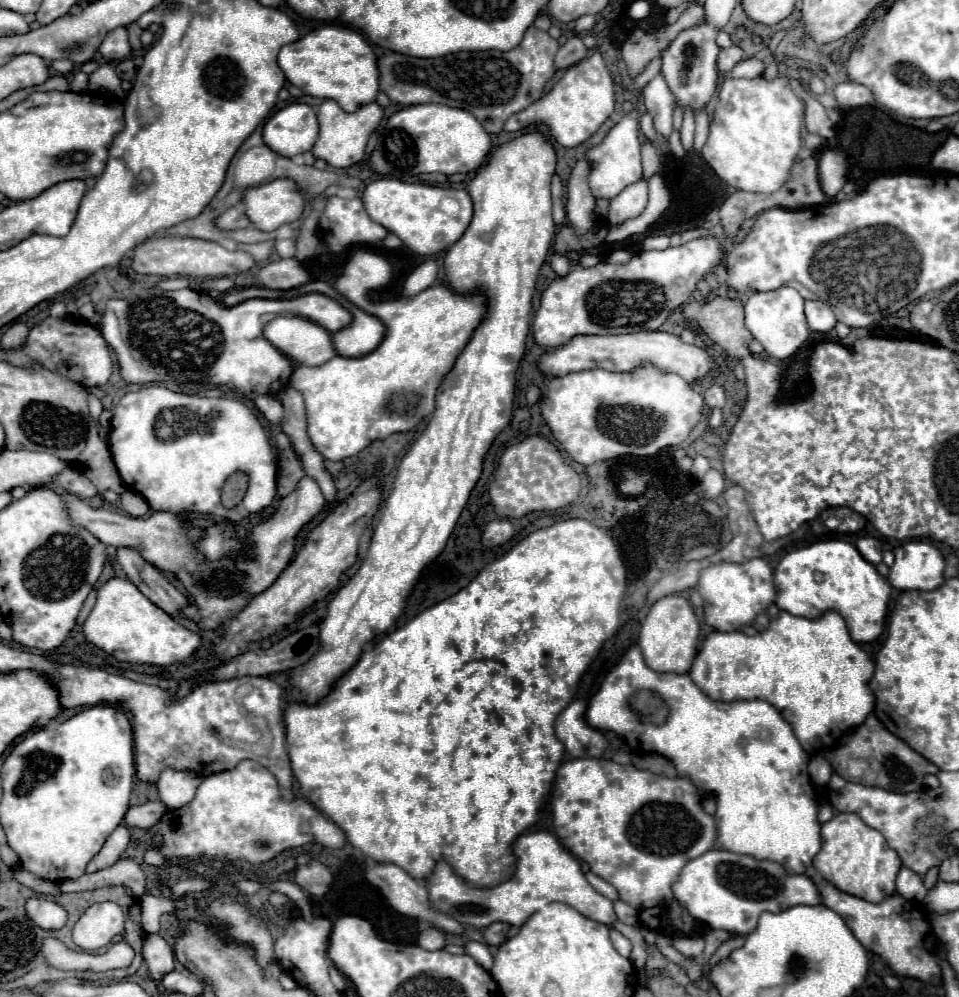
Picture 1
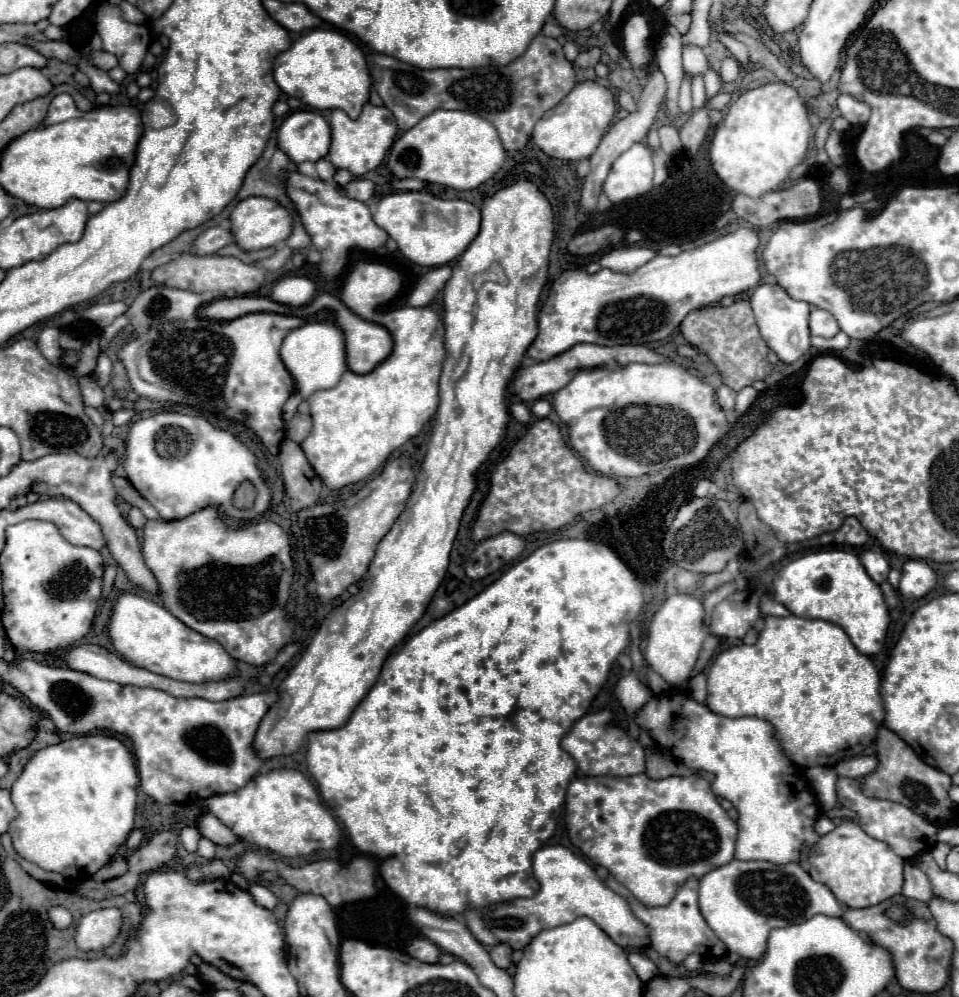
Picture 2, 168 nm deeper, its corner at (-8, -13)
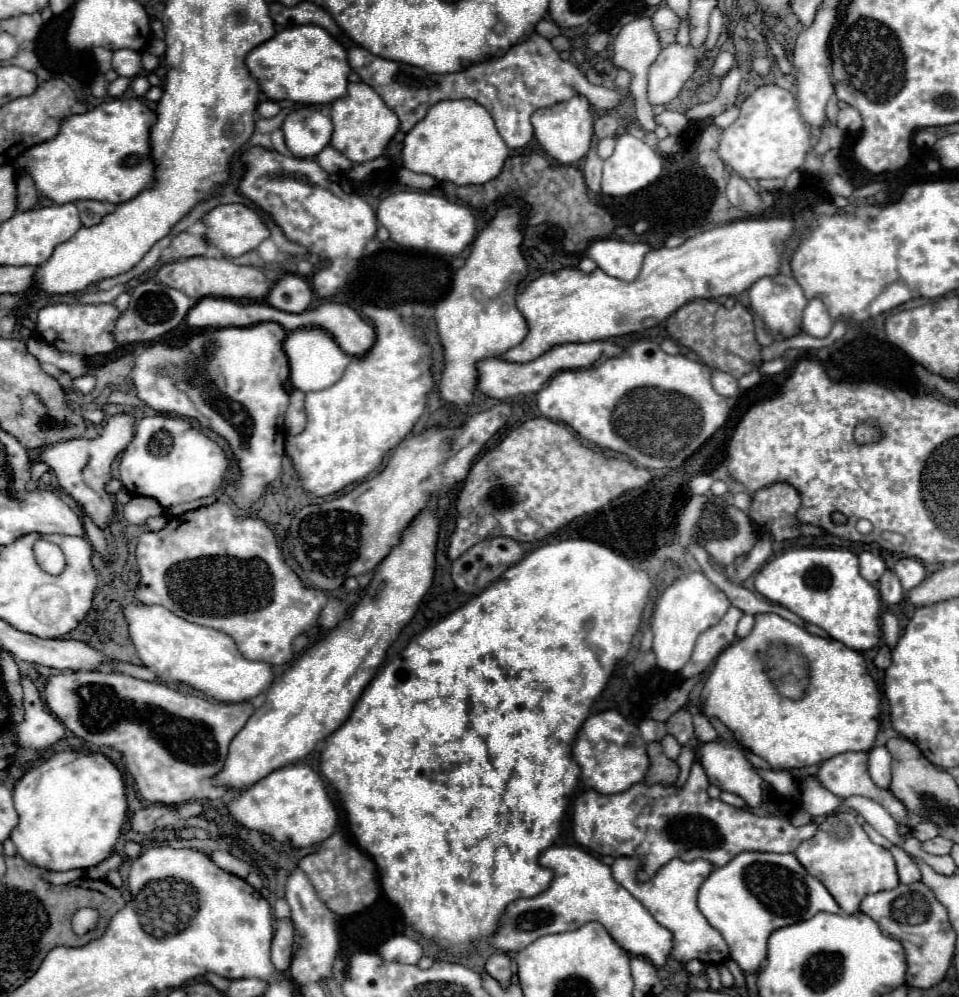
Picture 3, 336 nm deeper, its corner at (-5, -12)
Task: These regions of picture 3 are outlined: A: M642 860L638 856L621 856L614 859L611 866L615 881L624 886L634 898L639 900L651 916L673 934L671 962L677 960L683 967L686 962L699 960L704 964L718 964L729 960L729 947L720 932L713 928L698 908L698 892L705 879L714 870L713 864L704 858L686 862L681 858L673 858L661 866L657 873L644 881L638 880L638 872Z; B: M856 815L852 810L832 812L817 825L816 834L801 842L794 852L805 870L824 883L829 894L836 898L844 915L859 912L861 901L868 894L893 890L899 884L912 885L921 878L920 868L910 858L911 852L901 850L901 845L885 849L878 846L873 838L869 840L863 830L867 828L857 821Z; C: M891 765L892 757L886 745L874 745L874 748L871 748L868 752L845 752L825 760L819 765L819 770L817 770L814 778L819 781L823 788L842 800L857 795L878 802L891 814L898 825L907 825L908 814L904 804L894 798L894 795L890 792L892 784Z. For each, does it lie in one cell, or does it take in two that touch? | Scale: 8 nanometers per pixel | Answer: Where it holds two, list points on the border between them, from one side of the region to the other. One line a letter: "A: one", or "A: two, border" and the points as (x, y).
A: one
B: two, border (890, 849), (895, 866), (900, 883)
C: two, border (868, 752), (868, 776), (878, 787), (889, 789)

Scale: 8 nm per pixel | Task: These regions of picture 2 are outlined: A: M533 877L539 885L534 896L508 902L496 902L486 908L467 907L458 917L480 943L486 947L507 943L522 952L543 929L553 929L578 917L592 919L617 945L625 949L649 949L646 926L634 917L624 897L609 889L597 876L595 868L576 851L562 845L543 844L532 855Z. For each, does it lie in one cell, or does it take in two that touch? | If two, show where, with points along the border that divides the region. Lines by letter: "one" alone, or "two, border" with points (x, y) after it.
A: one

